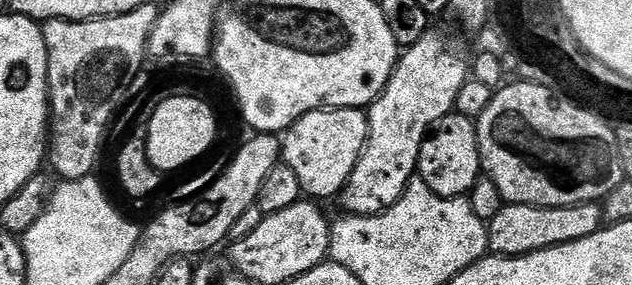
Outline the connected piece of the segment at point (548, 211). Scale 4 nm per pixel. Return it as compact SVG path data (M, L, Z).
M516 202L504 204L501 212L487 223L487 245L490 253L505 258L519 258L538 250L593 236L604 225L602 205L582 202L576 206L526 206Z

